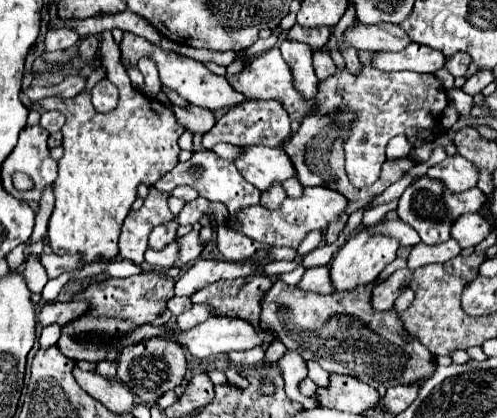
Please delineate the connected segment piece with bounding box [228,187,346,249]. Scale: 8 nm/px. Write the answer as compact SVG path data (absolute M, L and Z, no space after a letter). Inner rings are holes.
M304 187L302 195L298 199L286 197L282 201L282 205L276 211L270 211L262 205L250 205L238 211L238 215L228 219L228 227L234 231L240 231L242 235L250 237L252 241L260 241L260 243L268 243L274 247L292 247L298 249L298 245L302 243L302 239L314 231L320 229L324 231L326 225L330 221L334 221L334 217L338 217L338 213L342 213L342 209L346 209L346 199L338 193L334 193L332 189L324 189L324 187ZM236 217L240 221L240 229L236 229Z

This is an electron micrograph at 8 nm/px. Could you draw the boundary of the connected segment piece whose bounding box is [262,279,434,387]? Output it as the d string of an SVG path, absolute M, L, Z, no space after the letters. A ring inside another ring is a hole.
M378 279L366 287L334 293L334 297L320 297L276 281L262 301L262 329L274 333L278 341L306 361L316 361L328 373L352 375L366 385L378 381L390 387L402 381L418 381L418 377L428 379L434 373L434 357L428 349L402 331L394 309L384 313L370 309L370 291L376 283Z

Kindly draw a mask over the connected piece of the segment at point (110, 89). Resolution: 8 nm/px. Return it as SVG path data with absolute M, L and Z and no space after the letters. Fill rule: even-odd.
M102 79L94 85L92 89L92 105L96 111L100 113L108 113L116 107L118 103L118 89L108 81L108 79Z

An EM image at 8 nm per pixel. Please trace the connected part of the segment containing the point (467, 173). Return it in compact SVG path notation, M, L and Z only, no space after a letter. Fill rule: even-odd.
M458 153L452 155L452 157L446 157L438 165L432 165L428 169L428 177L440 181L452 193L472 189L476 185L476 181L478 181L478 173L476 173L474 165L470 165L470 161L466 161Z

